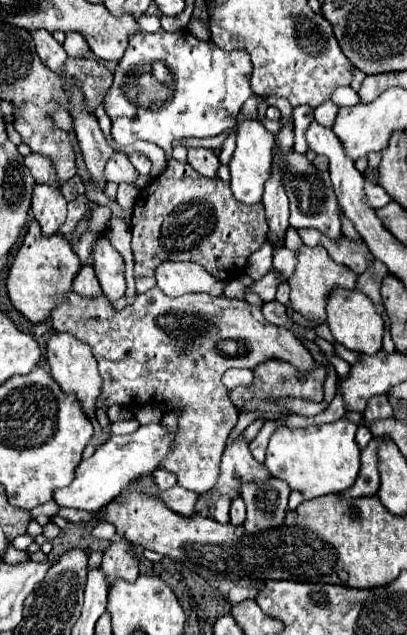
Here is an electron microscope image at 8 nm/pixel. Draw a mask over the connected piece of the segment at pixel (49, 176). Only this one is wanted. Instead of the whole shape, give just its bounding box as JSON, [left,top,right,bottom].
[26,152,60,188]

